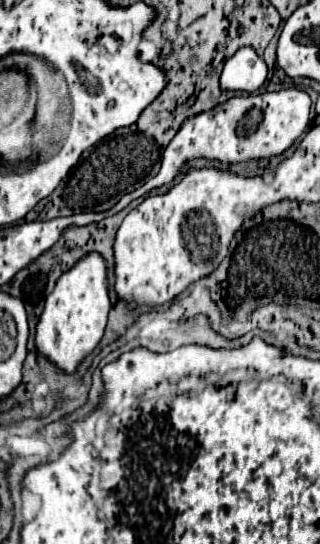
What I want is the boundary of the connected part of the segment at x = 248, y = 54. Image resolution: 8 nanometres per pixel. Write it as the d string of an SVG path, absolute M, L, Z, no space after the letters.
M241 47L223 67L221 89L253 93L263 87L267 79L267 63L253 47Z

